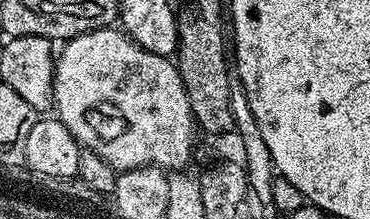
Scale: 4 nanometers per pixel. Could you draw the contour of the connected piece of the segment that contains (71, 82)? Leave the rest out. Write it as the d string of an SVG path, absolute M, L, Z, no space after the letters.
M113 26L96 28L90 32L73 36L64 41L60 48L61 53L59 51L56 53L53 66L53 99L51 104L54 109L57 107L56 119L61 120L63 126L67 126L67 130L71 130L71 134L84 151L95 153L99 159L107 162L118 173L130 172L133 168L148 168L150 166L162 170L181 170L186 167L184 164L193 156L195 121L191 114L191 102L187 102L187 90L183 86L183 78L179 74L176 63L170 57L151 54L151 50L143 50L143 46L139 46L131 37Z

